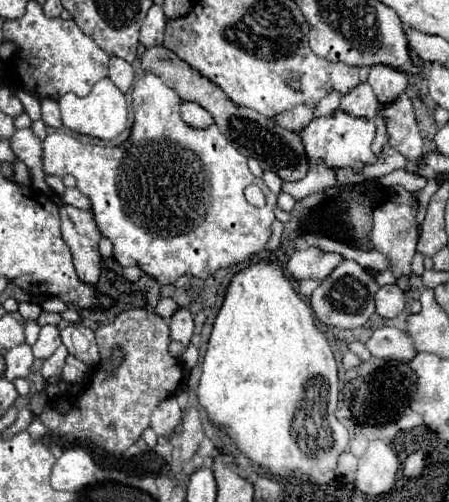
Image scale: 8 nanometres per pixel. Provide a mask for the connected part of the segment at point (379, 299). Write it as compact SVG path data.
M385 285L377 291L375 305L381 317L393 319L405 309L405 293L397 285Z

